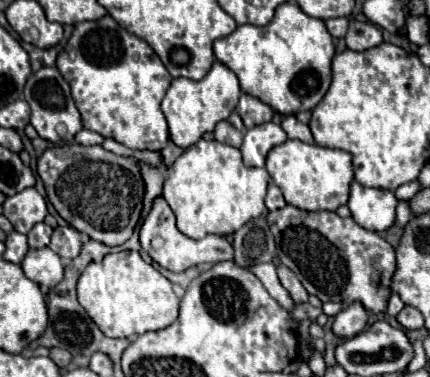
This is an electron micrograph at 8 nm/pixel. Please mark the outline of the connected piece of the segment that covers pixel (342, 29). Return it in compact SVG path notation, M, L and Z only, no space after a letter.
M330 18L326 20L326 28L334 38L344 38L348 30L348 18Z

